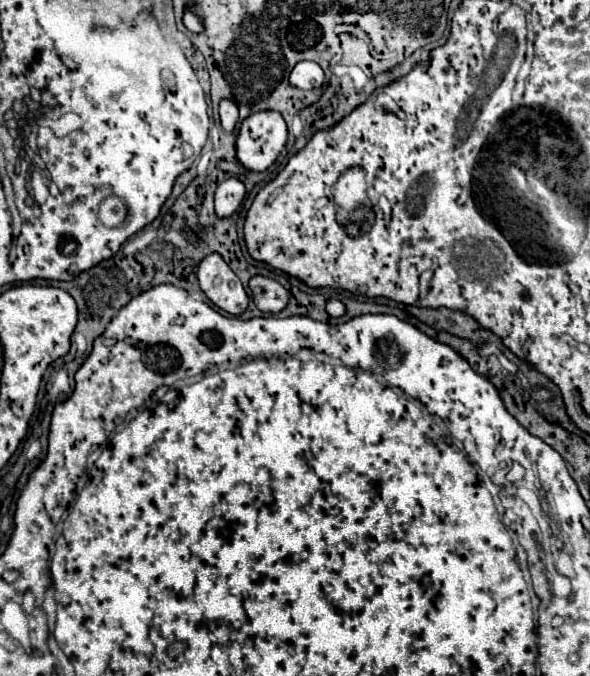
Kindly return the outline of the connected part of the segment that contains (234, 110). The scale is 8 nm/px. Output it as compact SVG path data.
M222 99L220 107L218 107L218 113L220 113L220 123L222 123L224 131L232 131L238 123L238 107L234 105L234 101L232 99Z

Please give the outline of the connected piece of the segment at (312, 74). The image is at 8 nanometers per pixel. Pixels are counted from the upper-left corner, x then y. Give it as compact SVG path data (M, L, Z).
M300 61L290 71L288 81L290 81L290 85L294 85L298 89L314 89L314 87L322 85L324 71L314 61Z

